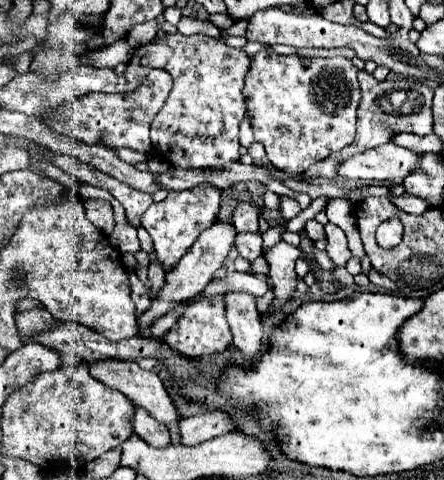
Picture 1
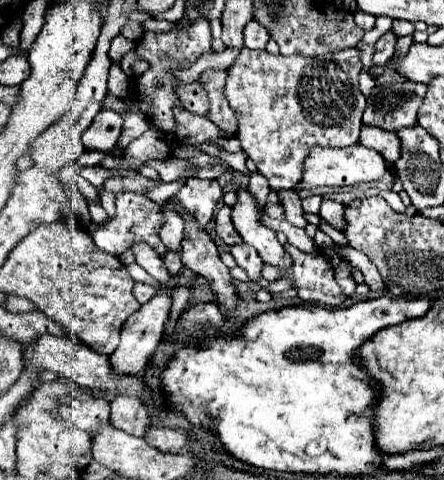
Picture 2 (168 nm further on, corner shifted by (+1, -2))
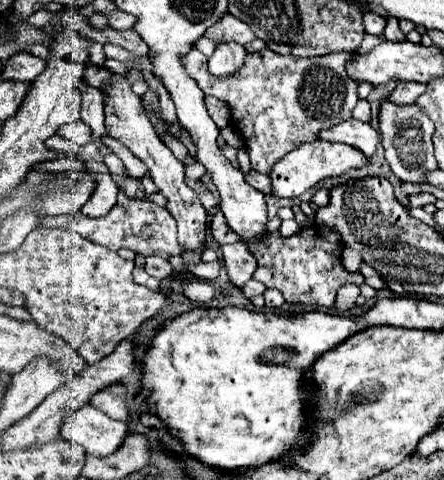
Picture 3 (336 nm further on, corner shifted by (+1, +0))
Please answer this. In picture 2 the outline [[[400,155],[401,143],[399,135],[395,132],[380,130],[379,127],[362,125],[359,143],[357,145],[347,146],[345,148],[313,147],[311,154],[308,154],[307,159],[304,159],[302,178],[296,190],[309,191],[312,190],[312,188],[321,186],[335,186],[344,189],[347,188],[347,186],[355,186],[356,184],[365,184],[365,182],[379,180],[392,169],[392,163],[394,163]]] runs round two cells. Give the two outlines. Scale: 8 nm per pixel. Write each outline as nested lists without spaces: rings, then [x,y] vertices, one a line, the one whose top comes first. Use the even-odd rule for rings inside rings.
[[[362,125],[359,143],[366,148],[376,150],[376,153],[382,154],[384,161],[389,163],[394,163],[401,155],[399,135],[380,130],[379,127]]]
[[[358,143],[345,148],[313,147],[311,154],[304,159],[304,168],[296,190],[312,190],[315,187],[332,186],[347,188],[379,180],[392,169],[392,163],[384,161],[382,154]]]

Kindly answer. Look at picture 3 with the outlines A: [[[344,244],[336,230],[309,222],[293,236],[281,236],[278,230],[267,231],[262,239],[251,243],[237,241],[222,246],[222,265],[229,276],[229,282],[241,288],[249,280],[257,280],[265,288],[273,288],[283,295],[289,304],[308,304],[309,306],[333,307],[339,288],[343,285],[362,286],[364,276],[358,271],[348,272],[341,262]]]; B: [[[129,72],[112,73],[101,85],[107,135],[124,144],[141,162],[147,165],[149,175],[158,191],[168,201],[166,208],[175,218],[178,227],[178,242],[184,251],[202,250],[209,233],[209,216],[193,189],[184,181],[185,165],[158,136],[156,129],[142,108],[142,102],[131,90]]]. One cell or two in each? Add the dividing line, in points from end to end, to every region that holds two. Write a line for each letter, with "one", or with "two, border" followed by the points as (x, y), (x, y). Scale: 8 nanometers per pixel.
A: two, border (248, 243), (248, 250), (255, 259), (252, 279)
B: one

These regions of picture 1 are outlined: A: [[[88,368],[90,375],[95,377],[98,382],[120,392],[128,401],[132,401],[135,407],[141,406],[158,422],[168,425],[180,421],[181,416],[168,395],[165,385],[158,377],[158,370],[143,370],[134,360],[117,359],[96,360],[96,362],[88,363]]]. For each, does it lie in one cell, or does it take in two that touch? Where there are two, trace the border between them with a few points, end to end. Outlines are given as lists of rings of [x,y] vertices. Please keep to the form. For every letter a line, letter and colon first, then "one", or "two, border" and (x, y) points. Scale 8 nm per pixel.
A: one

